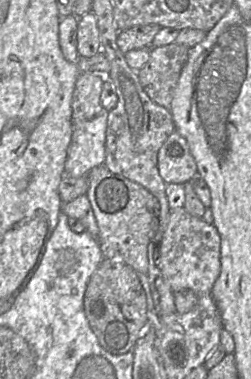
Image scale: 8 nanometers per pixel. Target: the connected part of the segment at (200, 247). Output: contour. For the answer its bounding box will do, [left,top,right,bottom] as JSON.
[156,207,221,295]

